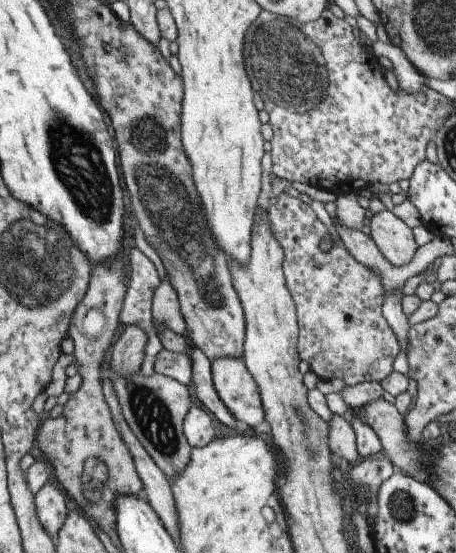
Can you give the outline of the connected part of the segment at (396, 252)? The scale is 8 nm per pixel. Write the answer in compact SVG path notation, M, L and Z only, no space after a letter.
M391 210L375 213L368 224L373 241L393 265L407 265L415 257L418 246L412 229Z

